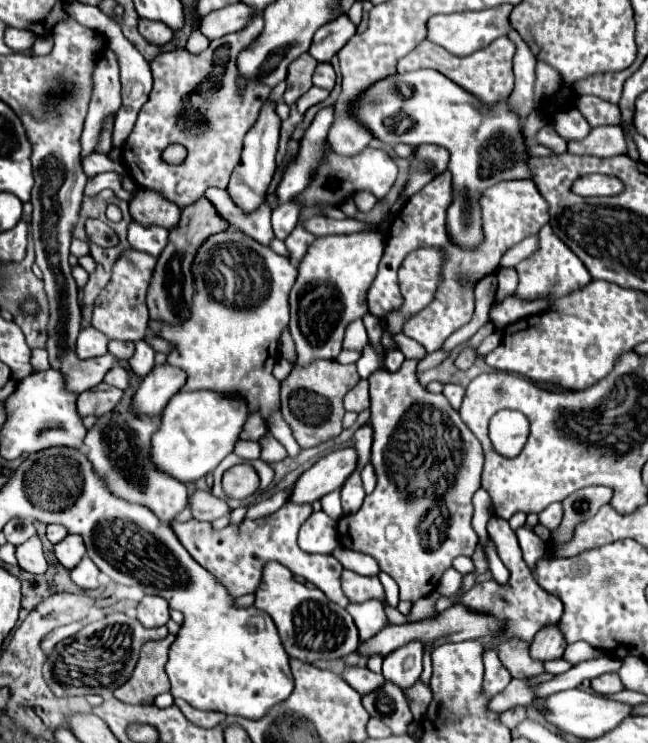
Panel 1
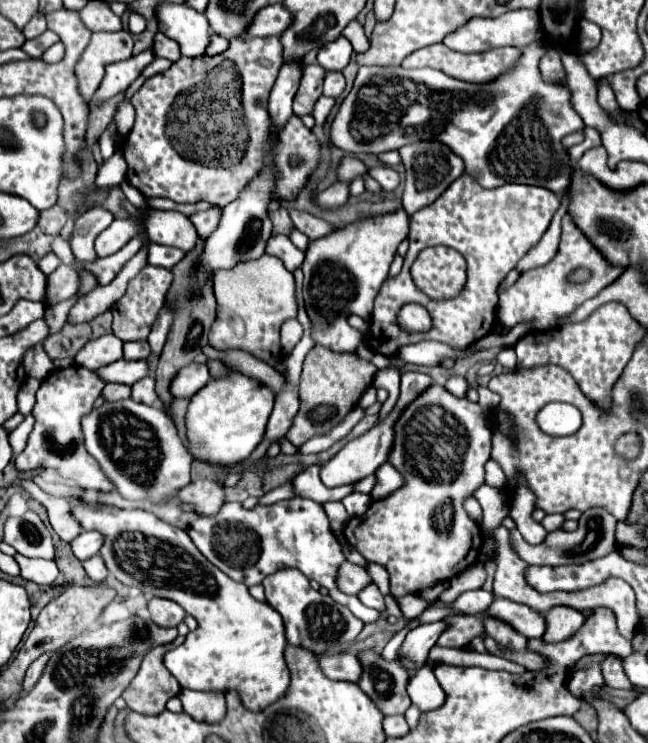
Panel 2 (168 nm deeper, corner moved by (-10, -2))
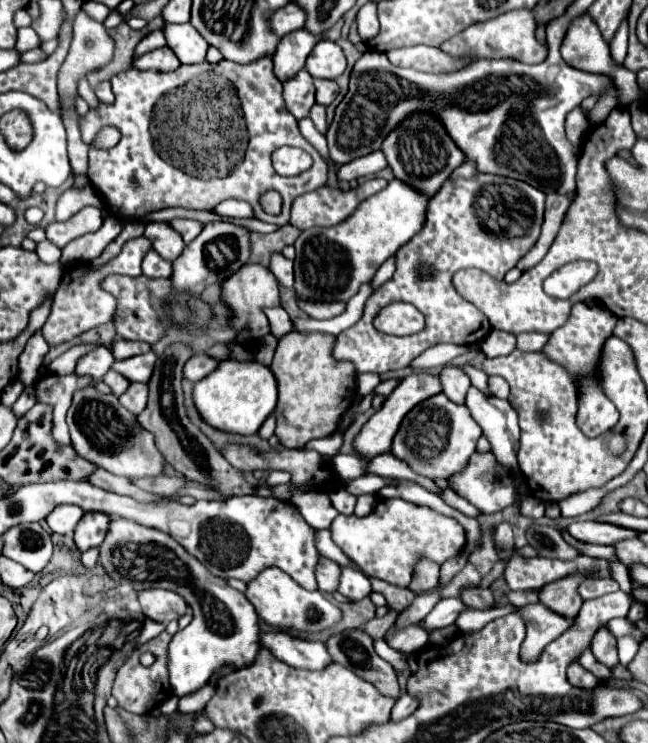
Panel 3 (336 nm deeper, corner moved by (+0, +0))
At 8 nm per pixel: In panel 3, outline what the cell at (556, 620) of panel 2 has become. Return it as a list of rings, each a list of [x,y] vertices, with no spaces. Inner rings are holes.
[[[571,575],[553,581],[551,585],[545,585],[539,591],[539,601],[557,615],[563,615],[565,619],[573,619],[583,603],[583,599],[577,595],[577,583],[581,583],[583,579],[585,579],[583,575]]]

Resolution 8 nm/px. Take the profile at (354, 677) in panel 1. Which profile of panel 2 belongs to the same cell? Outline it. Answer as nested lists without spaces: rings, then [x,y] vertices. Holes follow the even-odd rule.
[[[323,653],[317,655],[319,667],[321,671],[329,677],[329,679],[337,679],[337,681],[359,681],[359,673],[361,673],[361,665],[357,661],[355,655],[351,653]]]

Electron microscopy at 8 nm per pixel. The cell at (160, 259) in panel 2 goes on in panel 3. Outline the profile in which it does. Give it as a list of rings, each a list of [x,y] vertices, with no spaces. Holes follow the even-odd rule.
[[[151,249],[143,259],[143,273],[147,277],[169,277],[171,275],[171,263],[167,259],[161,259],[161,255]]]

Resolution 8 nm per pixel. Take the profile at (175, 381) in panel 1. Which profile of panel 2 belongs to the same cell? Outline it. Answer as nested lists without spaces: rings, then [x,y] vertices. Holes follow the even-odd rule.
[[[191,363],[183,367],[183,371],[179,371],[179,375],[173,379],[171,393],[175,393],[173,397],[193,397],[199,389],[207,385],[209,379],[211,379],[211,373],[207,365]]]

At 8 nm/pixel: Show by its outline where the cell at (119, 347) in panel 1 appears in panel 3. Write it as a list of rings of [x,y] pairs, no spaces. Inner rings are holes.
[[[125,339],[113,341],[113,347],[111,347],[115,359],[129,359],[133,355],[147,353],[149,349],[151,349],[149,343],[143,343],[143,341],[125,341]]]

